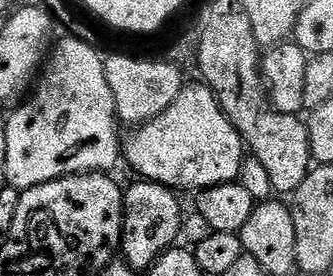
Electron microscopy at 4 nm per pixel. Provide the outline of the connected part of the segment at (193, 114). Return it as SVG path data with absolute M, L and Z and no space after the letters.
M205 83L187 84L176 103L156 119L145 121L125 134L120 153L143 181L155 181L175 191L201 191L237 182L244 160L244 142L236 127L226 118L216 95Z

